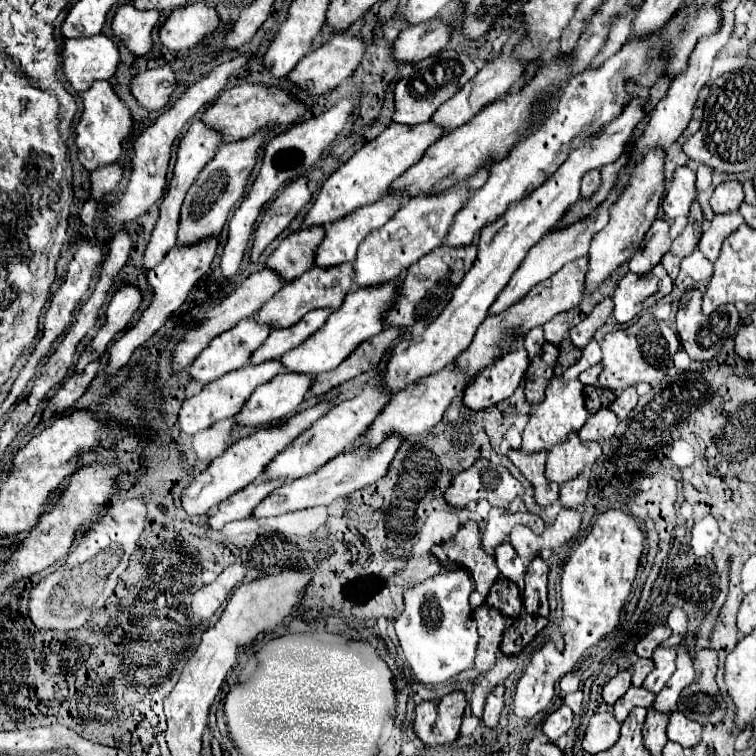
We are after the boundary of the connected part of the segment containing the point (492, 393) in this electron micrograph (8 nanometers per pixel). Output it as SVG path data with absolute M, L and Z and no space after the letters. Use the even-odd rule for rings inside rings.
M524 348L508 352L464 390L464 406L472 412L480 412L504 402L518 388L528 364Z

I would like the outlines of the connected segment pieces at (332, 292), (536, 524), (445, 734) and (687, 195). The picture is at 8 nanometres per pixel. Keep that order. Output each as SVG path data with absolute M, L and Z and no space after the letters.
M338 264L336 268L310 268L300 278L286 282L280 292L276 292L264 308L258 310L260 322L272 322L278 328L288 328L302 320L302 316L314 308L340 308L344 302L344 296L354 288L352 284L352 266L350 264Z
M492 508L490 514L488 514L488 526L486 526L484 534L482 534L484 548L494 550L502 542L506 542L508 536L510 536L510 530L516 524L528 524L532 528L532 532L536 532L536 534L544 532L544 522L536 514L530 514L530 512L510 514L510 512L502 510L502 508Z
M452 692L440 700L422 702L416 706L414 734L426 746L452 744L460 732L466 698L462 692Z
M678 166L674 170L674 178L672 184L664 196L662 208L666 212L668 218L676 218L676 216L688 216L688 210L692 206L692 202L696 200L696 172L690 170L688 166Z

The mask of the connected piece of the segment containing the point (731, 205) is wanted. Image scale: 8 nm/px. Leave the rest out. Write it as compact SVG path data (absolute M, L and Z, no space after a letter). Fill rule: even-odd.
M730 180L730 182L720 184L712 192L712 198L710 198L710 206L712 206L714 214L736 212L742 202L744 202L744 192L742 192L742 184L738 180Z

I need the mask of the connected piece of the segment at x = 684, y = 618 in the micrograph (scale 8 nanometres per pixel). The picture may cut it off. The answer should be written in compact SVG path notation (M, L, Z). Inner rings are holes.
M674 608L668 616L668 626L672 628L672 636L668 638L668 646L676 646L684 640L686 636L686 626L688 626L688 614L682 608Z

